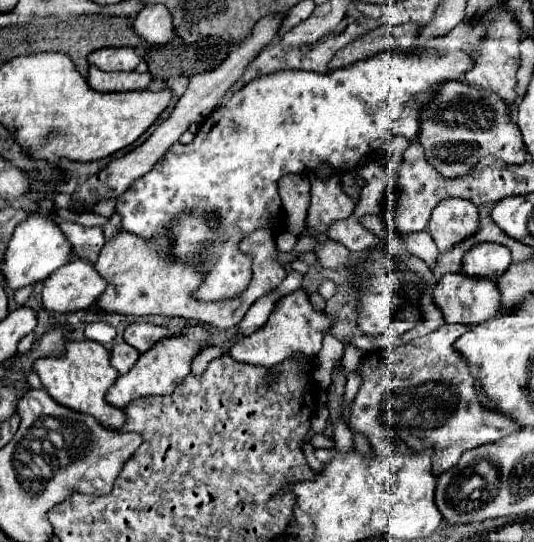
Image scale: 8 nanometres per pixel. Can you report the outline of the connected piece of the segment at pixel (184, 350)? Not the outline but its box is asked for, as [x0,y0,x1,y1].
[106,325,212,407]

